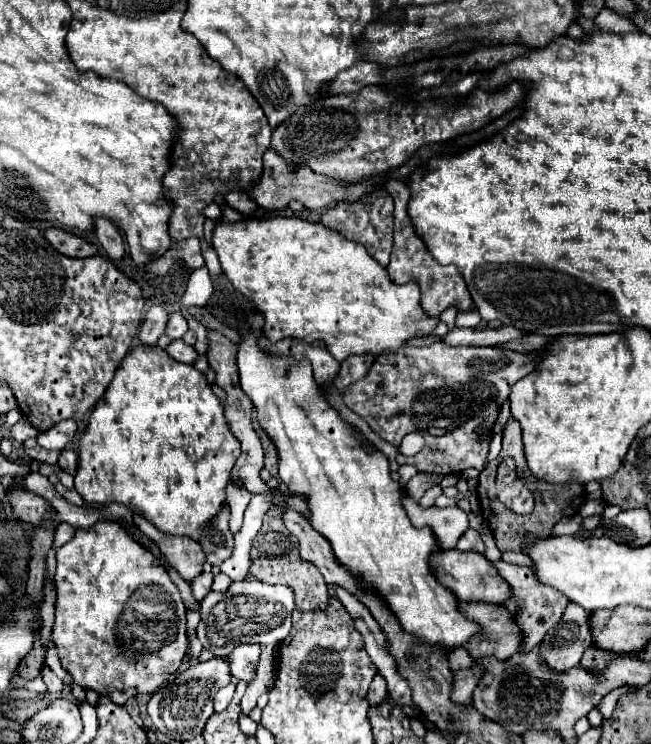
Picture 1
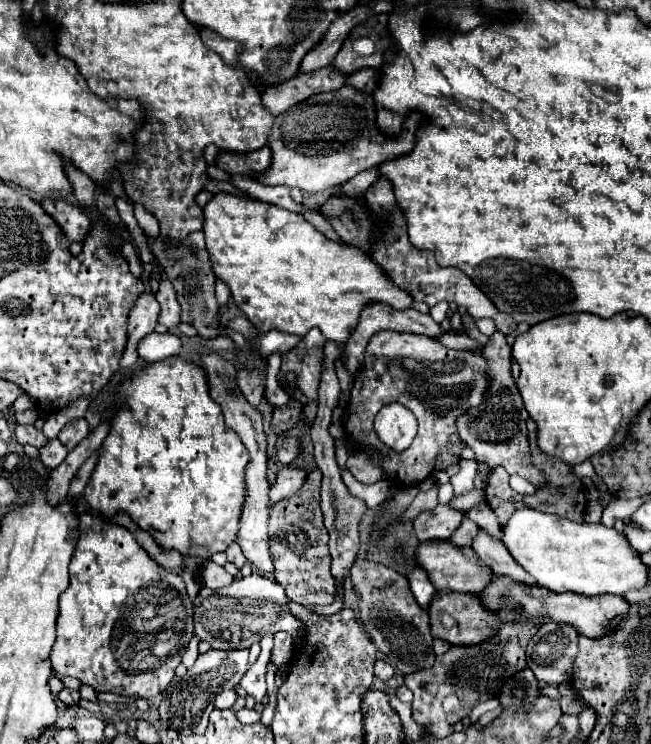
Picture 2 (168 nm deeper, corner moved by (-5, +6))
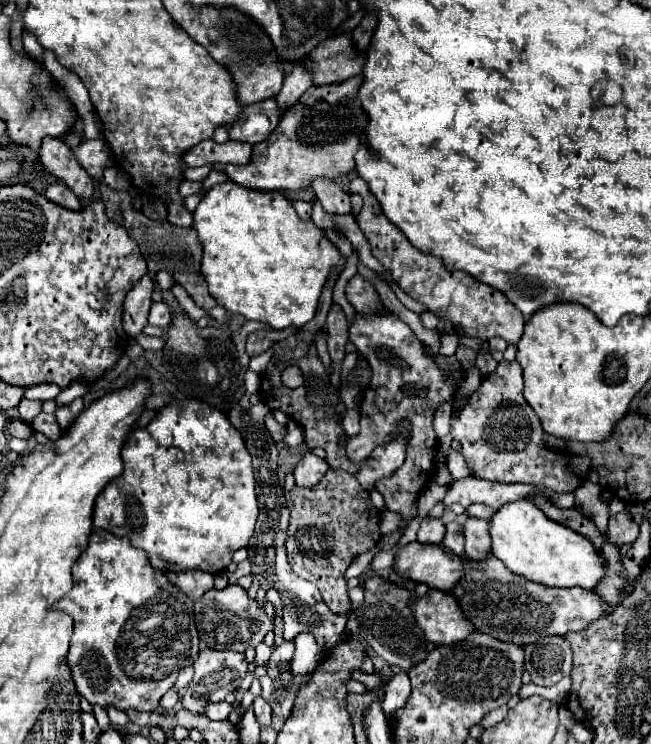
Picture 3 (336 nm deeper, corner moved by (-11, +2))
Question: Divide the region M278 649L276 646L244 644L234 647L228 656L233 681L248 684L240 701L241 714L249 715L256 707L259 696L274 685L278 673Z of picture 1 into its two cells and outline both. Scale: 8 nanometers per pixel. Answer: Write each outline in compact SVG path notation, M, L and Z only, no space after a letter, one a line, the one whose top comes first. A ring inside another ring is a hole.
M256 644L234 647L228 656L233 681L244 681L245 684L251 684L255 680L262 648Z
M264 646L256 670L255 680L248 684L244 697L241 698L241 714L249 715L257 705L257 699L263 692L268 692L278 673L277 660L279 651L276 646Z

